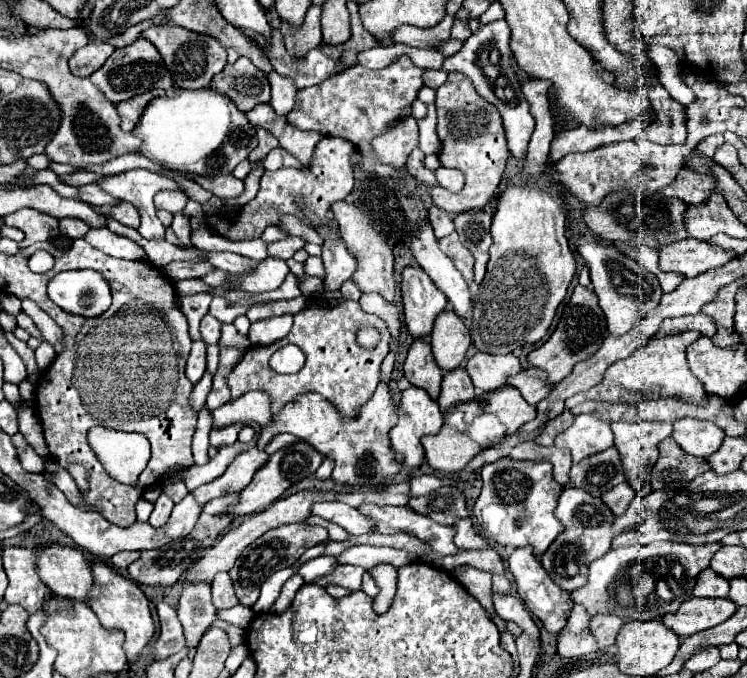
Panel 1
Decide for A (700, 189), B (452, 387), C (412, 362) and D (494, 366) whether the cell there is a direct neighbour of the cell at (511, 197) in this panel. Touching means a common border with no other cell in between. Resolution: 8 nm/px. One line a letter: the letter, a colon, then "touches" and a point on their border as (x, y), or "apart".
A: apart
B: apart
C: apart
D: touches (494, 353)

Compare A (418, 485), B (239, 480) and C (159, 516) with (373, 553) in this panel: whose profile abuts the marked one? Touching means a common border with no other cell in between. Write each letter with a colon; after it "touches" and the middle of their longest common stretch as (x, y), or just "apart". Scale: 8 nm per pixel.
A: apart
B: apart
C: apart

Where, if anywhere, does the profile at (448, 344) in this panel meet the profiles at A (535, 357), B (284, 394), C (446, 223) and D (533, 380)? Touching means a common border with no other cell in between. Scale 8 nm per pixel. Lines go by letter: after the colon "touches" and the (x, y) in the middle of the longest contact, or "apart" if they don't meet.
A: apart
B: apart
C: apart
D: apart

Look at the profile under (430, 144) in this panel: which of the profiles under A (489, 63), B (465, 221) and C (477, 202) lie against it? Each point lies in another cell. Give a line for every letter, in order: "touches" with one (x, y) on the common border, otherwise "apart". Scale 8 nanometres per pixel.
A: apart
B: apart
C: touches (436, 129)

